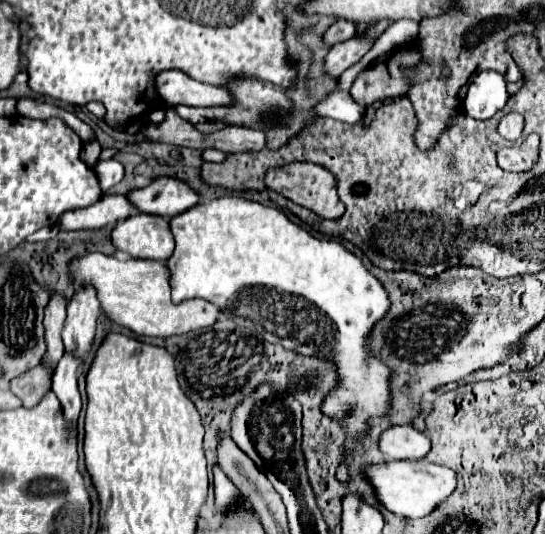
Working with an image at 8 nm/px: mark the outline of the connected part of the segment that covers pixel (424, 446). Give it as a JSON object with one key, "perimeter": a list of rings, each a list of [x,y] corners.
{"perimeter":[[[395,425],[381,435],[379,447],[391,459],[419,461],[425,459],[425,455],[431,451],[431,441],[425,433],[417,431],[415,427]]]}

